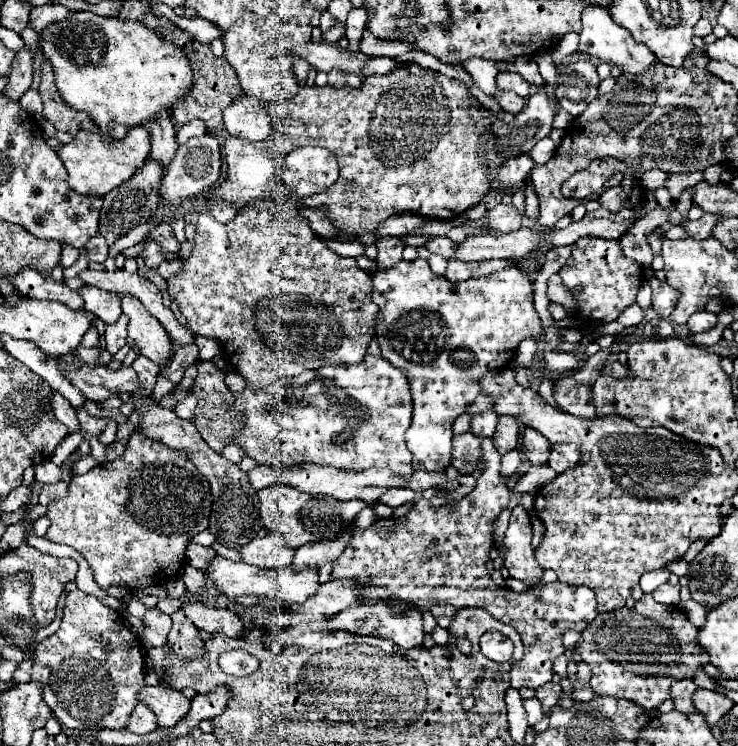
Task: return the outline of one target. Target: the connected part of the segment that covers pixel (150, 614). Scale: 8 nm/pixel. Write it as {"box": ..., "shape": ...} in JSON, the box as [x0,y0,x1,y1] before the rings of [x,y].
{"box":[142,608,172,648],"shape":[[[152,608],[144,616],[144,630],[142,630],[142,644],[146,648],[158,648],[166,644],[166,636],[170,632],[172,620],[168,614],[162,614],[158,608]]]}

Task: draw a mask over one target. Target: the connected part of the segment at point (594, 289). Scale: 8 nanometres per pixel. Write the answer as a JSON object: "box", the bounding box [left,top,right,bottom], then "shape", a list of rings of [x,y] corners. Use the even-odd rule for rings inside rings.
{"box":[560,238,642,322],"shape":[[[580,238],[572,246],[572,256],[566,266],[560,268],[562,282],[568,288],[578,288],[577,320],[583,322],[604,320],[612,322],[618,314],[636,302],[638,286],[642,284],[642,266],[622,254],[616,240],[602,238]]]}

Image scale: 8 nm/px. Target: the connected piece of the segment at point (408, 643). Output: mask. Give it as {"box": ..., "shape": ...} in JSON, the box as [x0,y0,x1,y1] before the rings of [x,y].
{"box":[328,602,424,648],"shape":[[[364,602],[358,604],[354,608],[348,608],[340,614],[336,614],[330,622],[328,628],[342,628],[348,632],[356,632],[356,634],[372,634],[372,636],[382,636],[382,638],[392,638],[400,648],[414,648],[414,646],[422,646],[422,638],[424,638],[424,630],[422,630],[422,616],[418,614],[418,610],[404,610],[400,612],[398,608],[394,608],[394,602]]]}

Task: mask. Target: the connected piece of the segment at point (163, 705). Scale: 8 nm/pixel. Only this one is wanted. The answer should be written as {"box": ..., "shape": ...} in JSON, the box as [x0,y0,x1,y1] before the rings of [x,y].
{"box":[138,684,190,728],"shape":[[[162,684],[144,686],[138,692],[138,700],[150,706],[150,710],[158,718],[158,726],[164,726],[164,728],[174,726],[190,710],[190,700],[180,690],[174,690],[174,688],[166,690],[166,686]]]}

